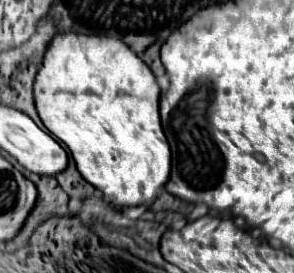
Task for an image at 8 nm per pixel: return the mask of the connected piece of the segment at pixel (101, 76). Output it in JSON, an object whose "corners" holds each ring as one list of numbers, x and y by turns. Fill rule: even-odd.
{"corners":[[56,33,56,37,52,37,52,41,46,49,48,49,48,53,44,53,42,67,38,69,36,81,34,81,34,101,36,101,36,109,38,109,38,115,44,123,44,127,54,137,58,137,60,141,64,141,68,145,80,175,90,185,94,185,98,191,102,191,106,197,114,197,116,207,122,209,122,207,150,205,170,175,170,145,168,145,168,139,164,137,162,123,160,123,160,107,158,107,160,87,156,83,152,69,140,57,136,57,136,53,132,53,132,49,128,49,128,45,124,45,124,41,116,41,116,37,88,37,88,35,80,35,80,33]]}

